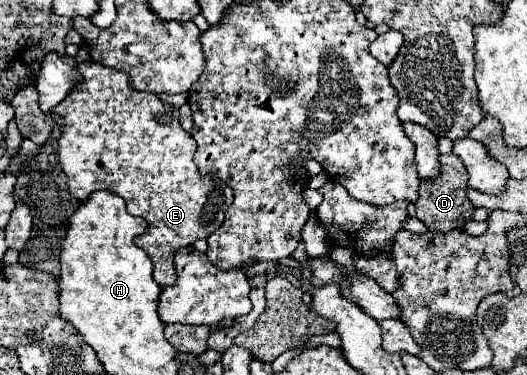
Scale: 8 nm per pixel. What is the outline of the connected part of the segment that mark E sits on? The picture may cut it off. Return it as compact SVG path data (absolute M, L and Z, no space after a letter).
M95 61L79 63L78 70L83 75L73 91L53 109L53 113L65 119L65 129L59 139L59 163L67 175L69 193L85 201L91 193L105 189L119 195L127 203L131 215L139 215L147 221L147 231L135 239L135 243L145 249L153 261L153 277L165 287L175 283L173 257L177 249L193 245L199 237L209 237L225 219L225 213L233 201L233 189L217 179L215 175L201 175L193 163L195 139L181 127L179 109L163 103L155 93L141 93L127 85L123 71L105 67Z

